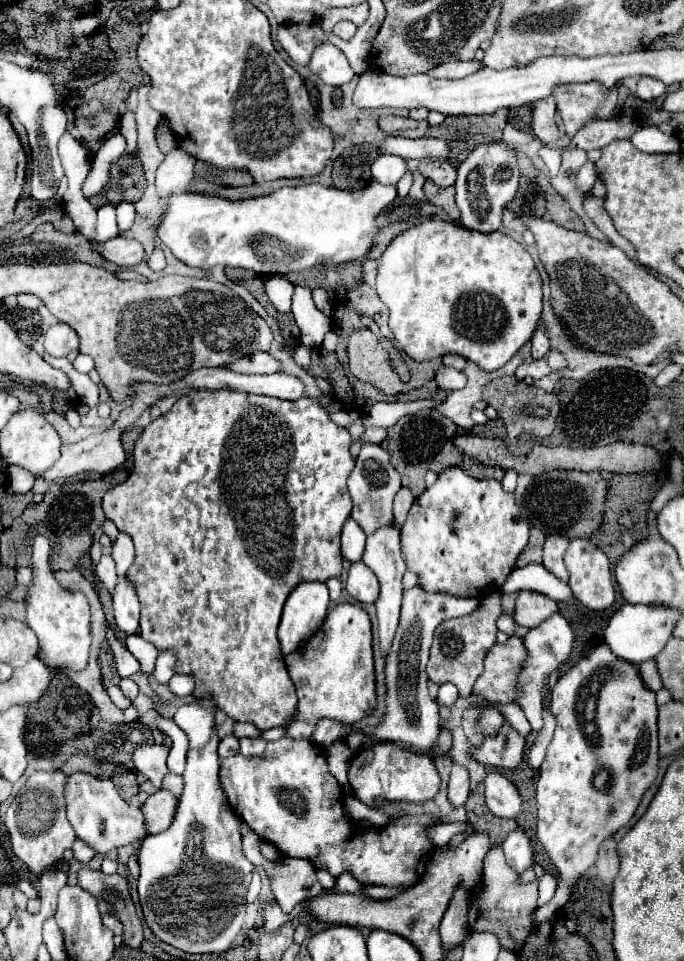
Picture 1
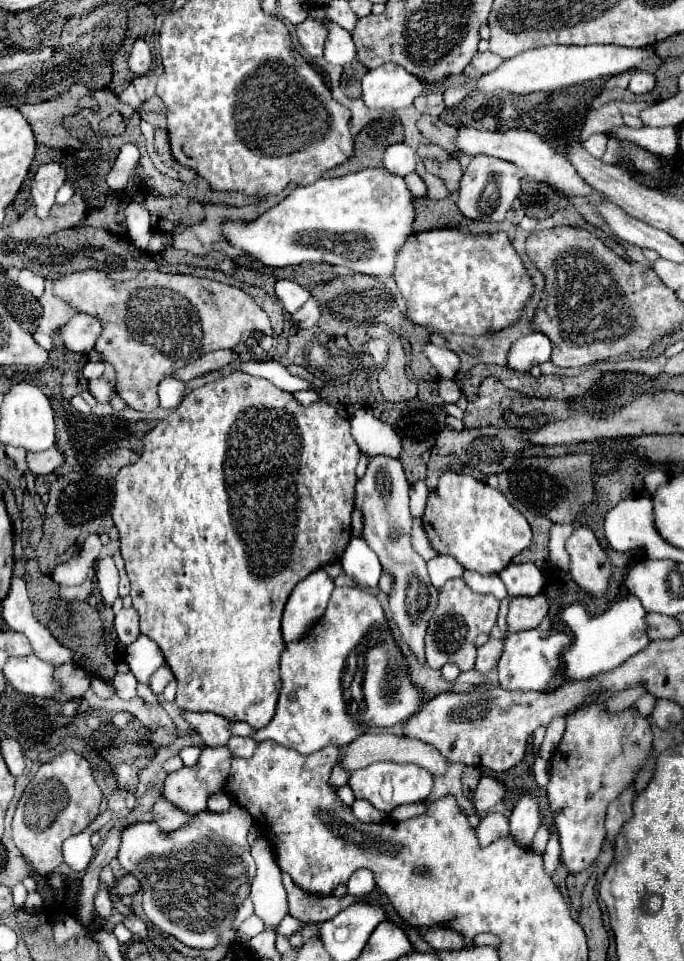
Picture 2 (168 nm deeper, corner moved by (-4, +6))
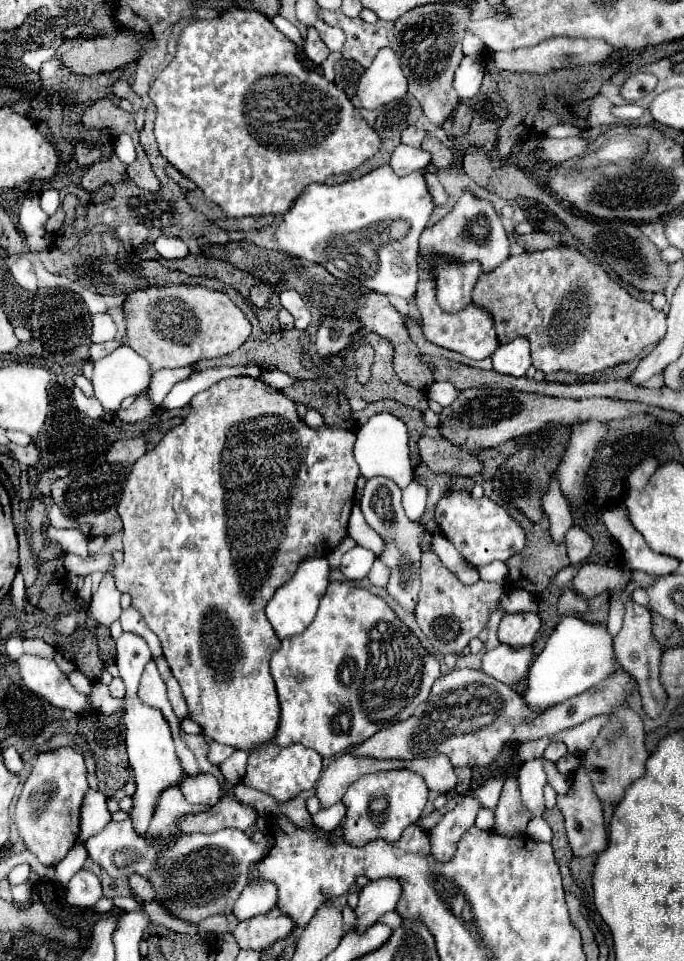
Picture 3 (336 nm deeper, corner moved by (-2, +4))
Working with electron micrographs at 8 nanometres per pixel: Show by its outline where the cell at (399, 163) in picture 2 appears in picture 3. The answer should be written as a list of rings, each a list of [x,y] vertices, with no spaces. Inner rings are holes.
[[[400,144],[392,158],[390,158],[390,166],[394,168],[394,172],[398,176],[406,176],[414,170],[422,170],[430,164],[430,154],[422,148],[412,148],[412,146],[406,146],[406,144]]]

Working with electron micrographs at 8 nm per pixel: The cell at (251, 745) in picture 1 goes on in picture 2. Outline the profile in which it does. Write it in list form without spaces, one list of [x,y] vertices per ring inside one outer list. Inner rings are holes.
[[[232,736],[228,740],[228,748],[232,750],[232,756],[242,756],[242,758],[248,758],[254,754],[254,748],[258,746],[256,740],[252,738],[242,738],[242,736]]]

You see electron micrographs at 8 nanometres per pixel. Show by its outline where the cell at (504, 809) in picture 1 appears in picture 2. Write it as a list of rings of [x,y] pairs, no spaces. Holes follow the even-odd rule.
[[[482,776],[480,782],[478,782],[478,788],[476,788],[476,792],[474,792],[472,802],[474,802],[474,806],[476,806],[478,810],[488,812],[488,810],[492,810],[498,802],[502,802],[504,796],[506,796],[506,786],[504,786],[502,782],[498,782],[498,780],[490,778],[490,776]]]

